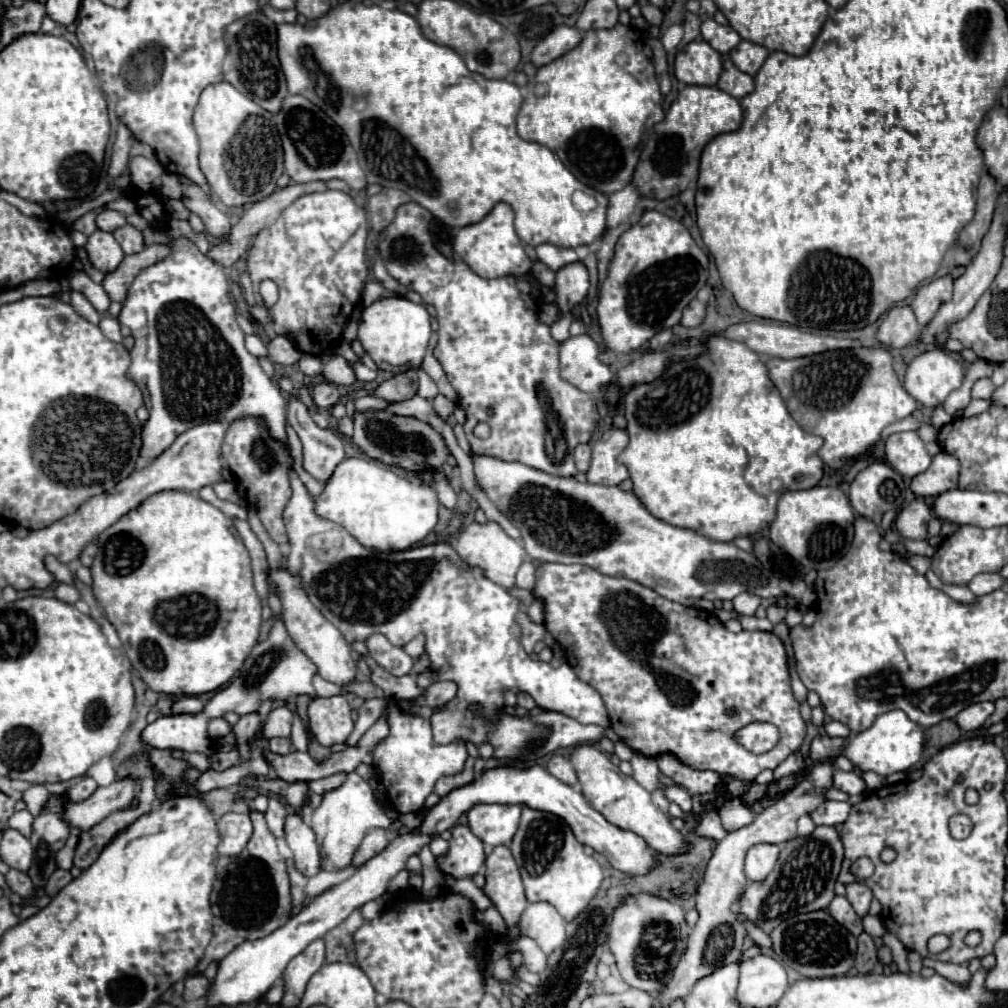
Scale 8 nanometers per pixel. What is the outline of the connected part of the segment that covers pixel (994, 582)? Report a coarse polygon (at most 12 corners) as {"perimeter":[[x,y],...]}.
{"perimeter":[[999,573],[975,575],[967,587],[977,597],[1001,589]]}

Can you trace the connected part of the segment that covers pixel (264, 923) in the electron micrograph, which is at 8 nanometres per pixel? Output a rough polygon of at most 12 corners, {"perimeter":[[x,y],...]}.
{"perimeter":[[253,809],[253,835],[219,857],[213,939],[193,973],[285,925],[285,859]]}

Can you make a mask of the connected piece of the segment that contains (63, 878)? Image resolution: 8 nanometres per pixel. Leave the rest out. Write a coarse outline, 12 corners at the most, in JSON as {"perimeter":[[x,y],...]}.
{"perimeter":[[57,869],[45,885],[45,893],[55,897],[73,877]]}

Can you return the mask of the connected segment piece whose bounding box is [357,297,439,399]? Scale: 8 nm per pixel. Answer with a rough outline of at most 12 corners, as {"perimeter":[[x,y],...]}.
{"perimeter":[[403,297],[361,309],[357,339],[379,369],[419,371],[419,397],[437,385],[421,369],[429,313]]}

